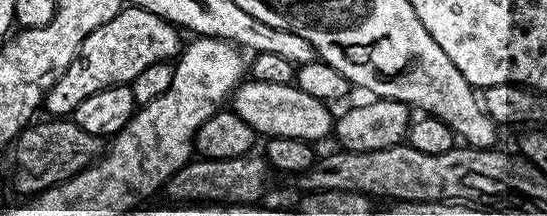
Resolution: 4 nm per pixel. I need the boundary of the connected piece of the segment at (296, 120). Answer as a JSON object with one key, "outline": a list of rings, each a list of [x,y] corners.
{"outline":[[[250,78],[238,85],[231,96],[231,109],[243,121],[251,125],[258,136],[265,135],[269,139],[304,139],[306,143],[316,144],[316,139],[330,138],[335,127],[334,112],[329,112],[326,100],[311,97],[311,93],[303,93],[293,83],[287,85],[271,85],[271,81],[259,81]]]}

